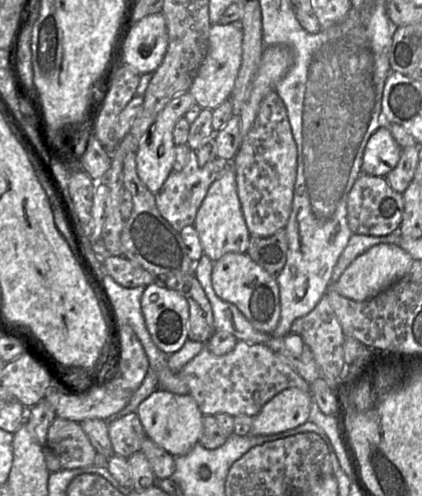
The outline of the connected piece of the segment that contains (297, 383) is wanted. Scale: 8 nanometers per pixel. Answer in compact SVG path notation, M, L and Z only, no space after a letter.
M240 340L237 341L233 350L221 356L212 354L205 343L205 347L200 353L187 362L177 373L188 386L189 394L195 399L203 415L214 416L218 413L226 413L233 417L238 415L254 417L270 399L285 389L299 388L304 392L311 393L310 384L265 344L254 344Z

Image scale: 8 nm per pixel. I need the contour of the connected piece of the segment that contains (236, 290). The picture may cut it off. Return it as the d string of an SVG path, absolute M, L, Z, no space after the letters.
M227 253L213 263L211 281L216 295L234 304L255 329L272 332L280 318L279 287L275 278L246 253Z

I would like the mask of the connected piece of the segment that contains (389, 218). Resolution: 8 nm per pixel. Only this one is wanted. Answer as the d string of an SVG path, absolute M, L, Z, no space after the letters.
M362 173L354 182L347 197L347 222L352 234L386 236L397 232L403 213L403 195L395 192L385 177Z

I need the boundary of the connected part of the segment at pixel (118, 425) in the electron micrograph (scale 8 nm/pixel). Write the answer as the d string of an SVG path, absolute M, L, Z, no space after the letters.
M136 411L114 417L107 422L114 454L128 458L133 453L141 451L146 434Z

